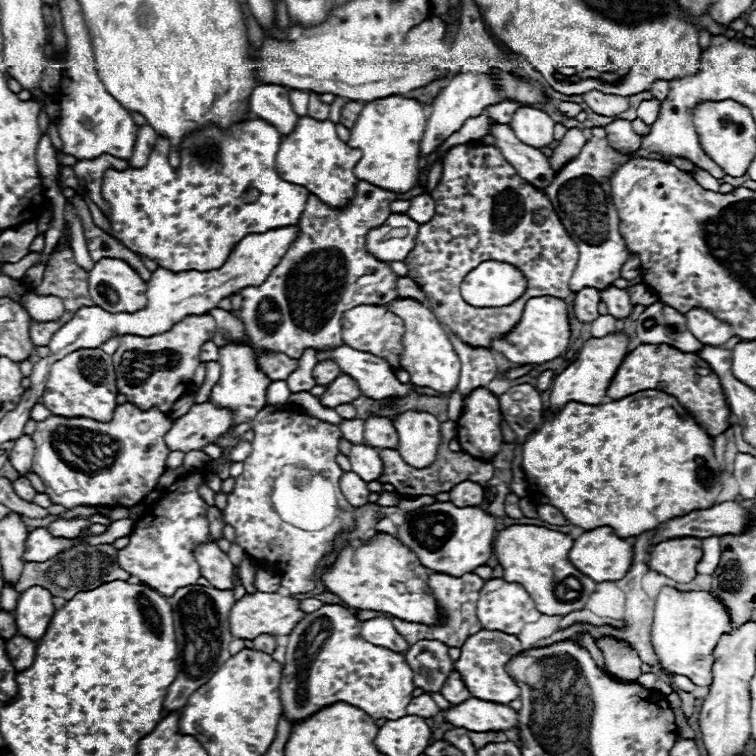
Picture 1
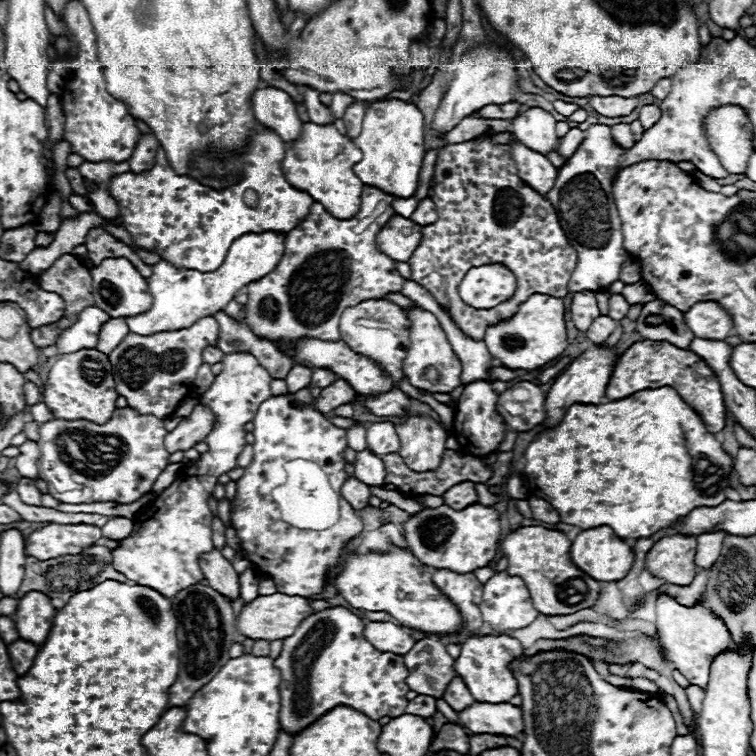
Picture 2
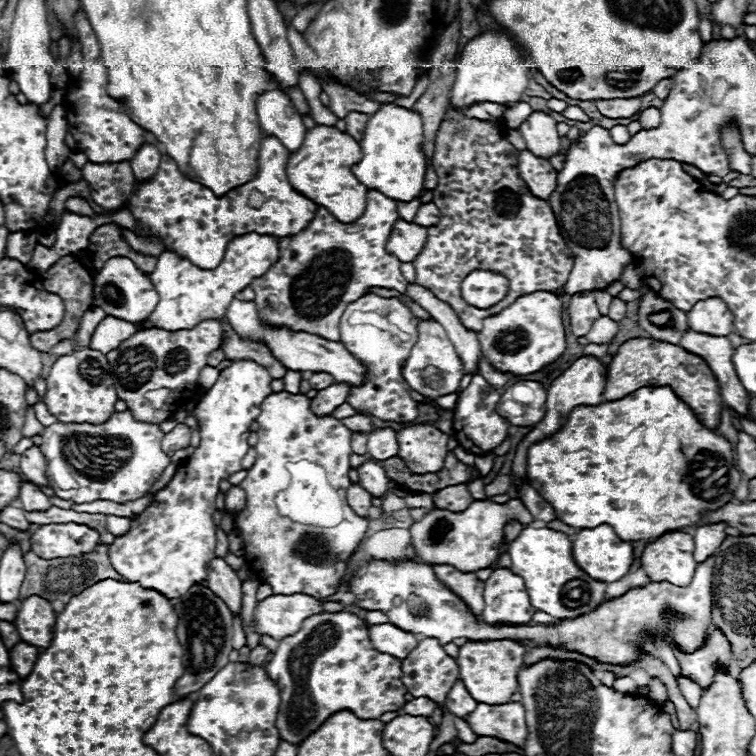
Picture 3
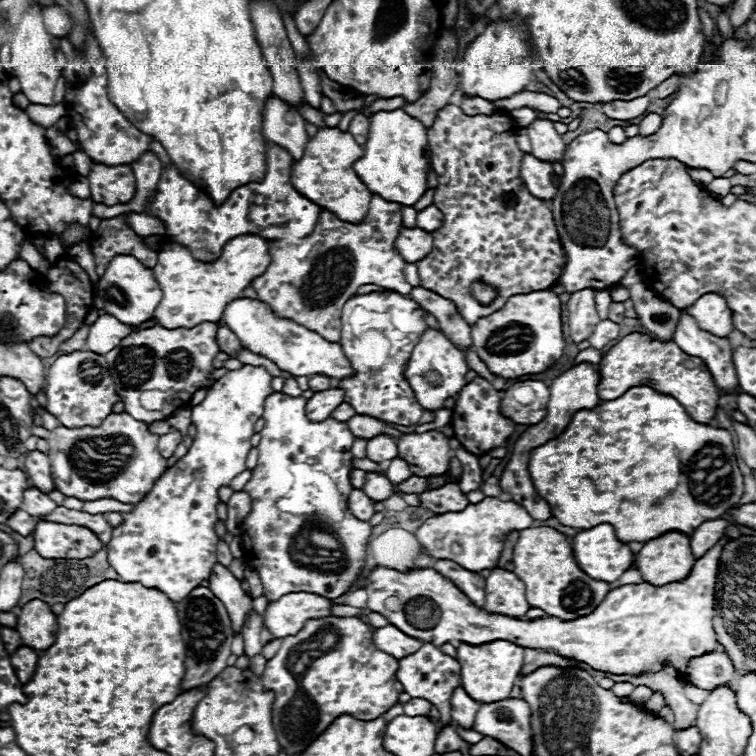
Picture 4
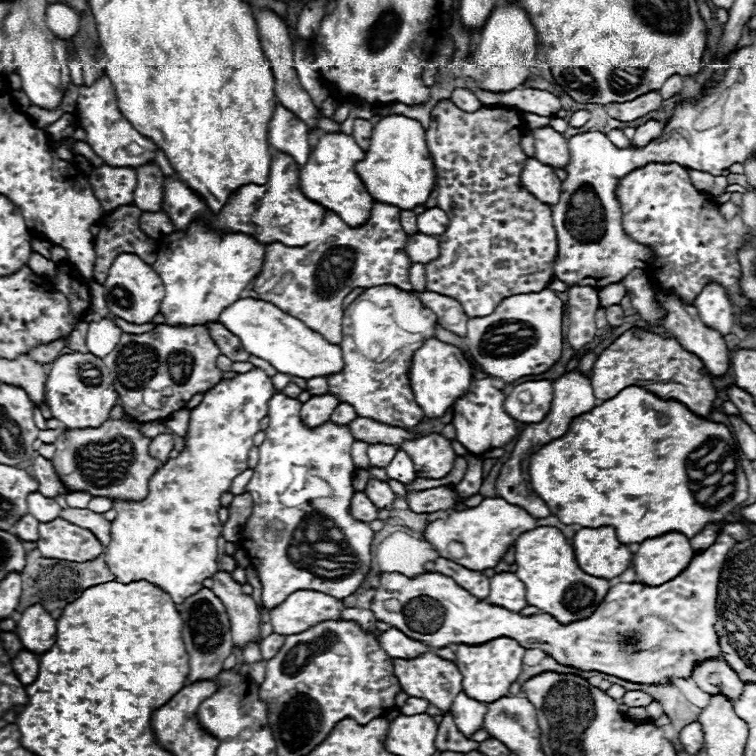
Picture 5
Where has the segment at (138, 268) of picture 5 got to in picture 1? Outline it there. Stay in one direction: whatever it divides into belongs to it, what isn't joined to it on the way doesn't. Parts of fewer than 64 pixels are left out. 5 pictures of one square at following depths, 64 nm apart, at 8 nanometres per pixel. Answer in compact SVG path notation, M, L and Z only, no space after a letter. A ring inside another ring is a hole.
M102 258L88 272L88 290L96 306L108 312L136 312L146 306L146 282L118 258Z

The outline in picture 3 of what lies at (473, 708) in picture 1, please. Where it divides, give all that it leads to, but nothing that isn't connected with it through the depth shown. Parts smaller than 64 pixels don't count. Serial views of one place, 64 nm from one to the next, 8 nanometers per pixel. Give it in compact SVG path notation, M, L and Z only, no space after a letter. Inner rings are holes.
M480 702L474 712L468 714L466 722L478 736L494 736L516 746L524 746L528 736L524 706L520 702L506 702L494 706Z

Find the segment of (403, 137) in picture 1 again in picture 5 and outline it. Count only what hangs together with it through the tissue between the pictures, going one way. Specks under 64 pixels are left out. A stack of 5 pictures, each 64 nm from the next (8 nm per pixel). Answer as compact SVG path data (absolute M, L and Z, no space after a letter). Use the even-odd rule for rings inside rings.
M402 114L380 116L374 120L366 156L354 168L374 200L394 204L402 210L412 210L414 206L424 204L436 186L434 164L426 146L424 128L418 120Z

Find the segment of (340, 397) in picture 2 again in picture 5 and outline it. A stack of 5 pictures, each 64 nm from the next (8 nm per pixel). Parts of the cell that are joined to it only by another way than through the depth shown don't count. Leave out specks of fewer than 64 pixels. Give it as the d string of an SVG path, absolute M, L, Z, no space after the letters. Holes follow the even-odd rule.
M334 394L312 396L308 402L302 404L302 422L306 422L306 426L320 426L322 422L330 420L338 404L340 400Z

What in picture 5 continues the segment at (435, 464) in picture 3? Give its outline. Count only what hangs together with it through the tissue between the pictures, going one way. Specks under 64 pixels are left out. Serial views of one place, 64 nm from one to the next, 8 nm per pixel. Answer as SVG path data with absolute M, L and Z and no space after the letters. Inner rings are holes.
M426 434L414 440L404 440L400 450L410 456L418 478L438 480L454 468L456 454L450 446L450 440L446 440L442 434Z

